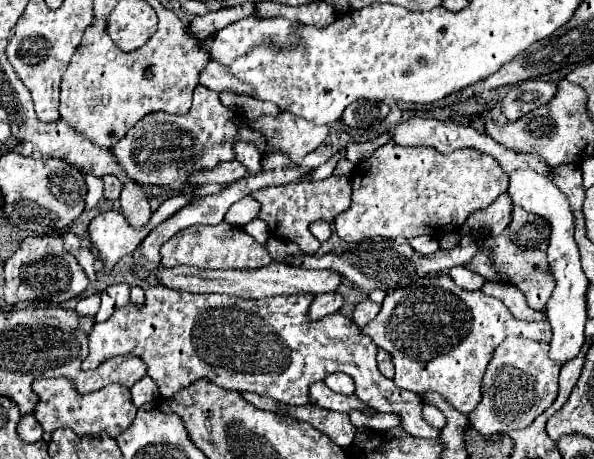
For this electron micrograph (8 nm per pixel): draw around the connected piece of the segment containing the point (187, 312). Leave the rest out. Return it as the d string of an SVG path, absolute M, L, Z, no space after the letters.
M162 284L150 286L146 290L146 300L142 306L128 302L118 308L106 322L94 326L90 334L90 354L84 360L84 370L100 366L110 356L118 354L134 354L140 356L148 364L148 376L158 384L160 394L170 398L172 394L184 390L192 382L200 378L208 378L210 382L236 392L256 392L262 396L270 396L280 404L304 406L310 402L308 388L312 382L324 380L334 372L344 372L354 380L356 396L370 404L376 412L396 414L404 430L416 438L438 438L440 430L432 428L422 418L422 402L418 394L410 390L400 390L392 380L384 378L376 368L376 352L374 342L354 326L354 322L340 312L328 314L322 320L308 318L308 306L312 304L314 294L282 294L268 296L262 300L228 296L228 294L192 294L184 290L170 290Z

